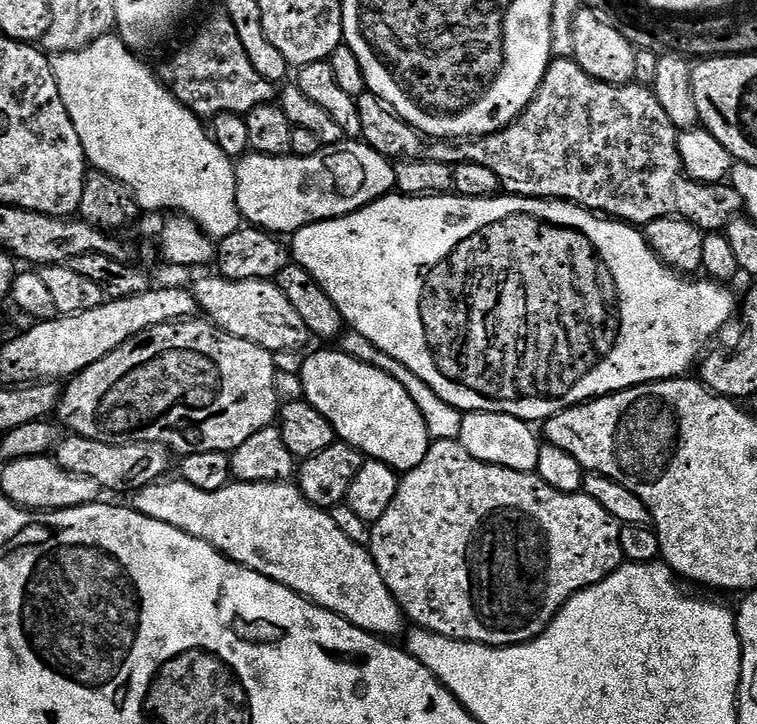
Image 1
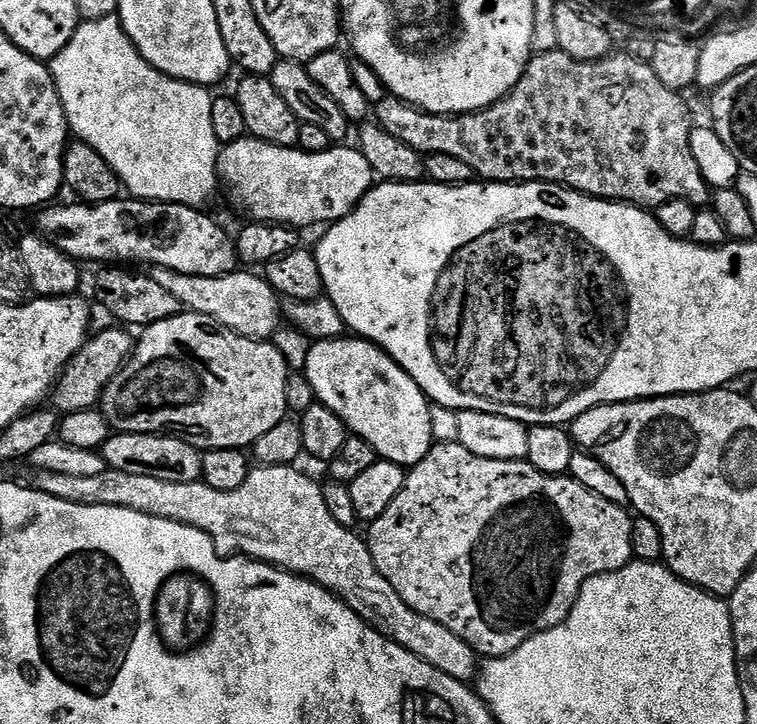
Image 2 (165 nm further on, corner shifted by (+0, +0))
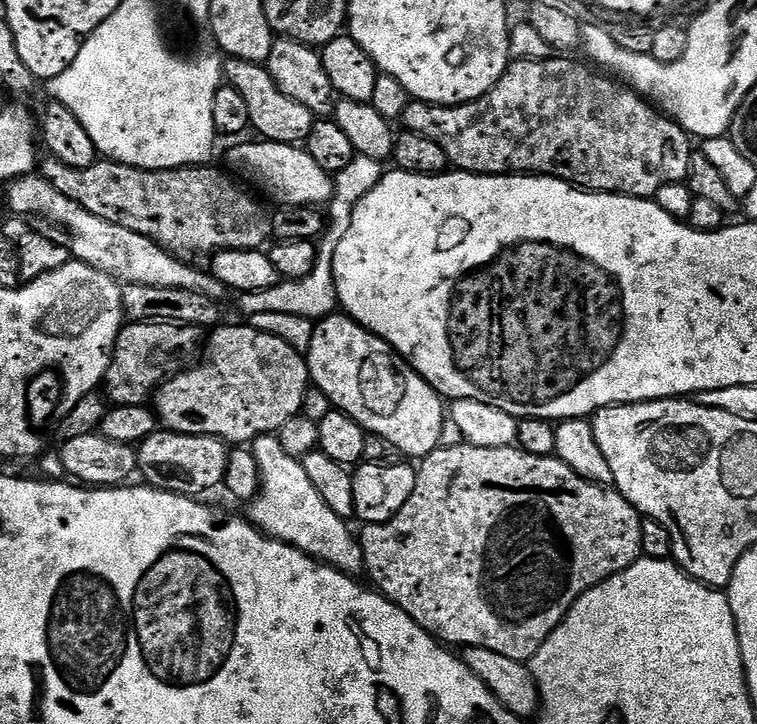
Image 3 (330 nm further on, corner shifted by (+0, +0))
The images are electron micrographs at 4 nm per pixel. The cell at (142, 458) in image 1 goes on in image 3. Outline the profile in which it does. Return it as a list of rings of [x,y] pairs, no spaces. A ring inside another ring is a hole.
[[[158,430],[138,445],[140,457],[138,472],[141,477],[144,475],[148,479],[145,481],[153,488],[161,488],[164,492],[176,492],[179,496],[200,498],[203,497],[203,492],[208,492],[211,488],[216,487],[219,489],[223,485],[229,451],[229,445],[216,436],[195,436],[194,434],[178,434],[177,432]]]

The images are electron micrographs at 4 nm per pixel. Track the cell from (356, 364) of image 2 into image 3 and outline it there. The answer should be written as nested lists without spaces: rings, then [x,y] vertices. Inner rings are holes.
[[[333,314],[328,316],[326,319],[319,321],[315,325],[313,330],[313,340],[310,342],[310,346],[306,353],[306,359],[308,362],[308,374],[311,380],[311,383],[315,387],[322,390],[322,394],[326,394],[326,398],[330,398],[333,409],[338,412],[344,412],[350,418],[354,418],[354,422],[358,422],[361,426],[364,427],[364,431],[382,438],[388,443],[389,448],[396,448],[400,451],[405,457],[416,456],[415,458],[423,458],[429,456],[432,451],[440,447],[440,439],[442,438],[442,426],[444,425],[446,419],[446,404],[445,401],[439,396],[435,390],[433,390],[426,381],[414,371],[401,358],[397,352],[389,346],[384,339],[380,336],[375,336],[372,332],[369,332],[368,329],[363,328],[363,326],[353,320],[351,316],[347,314]]]

